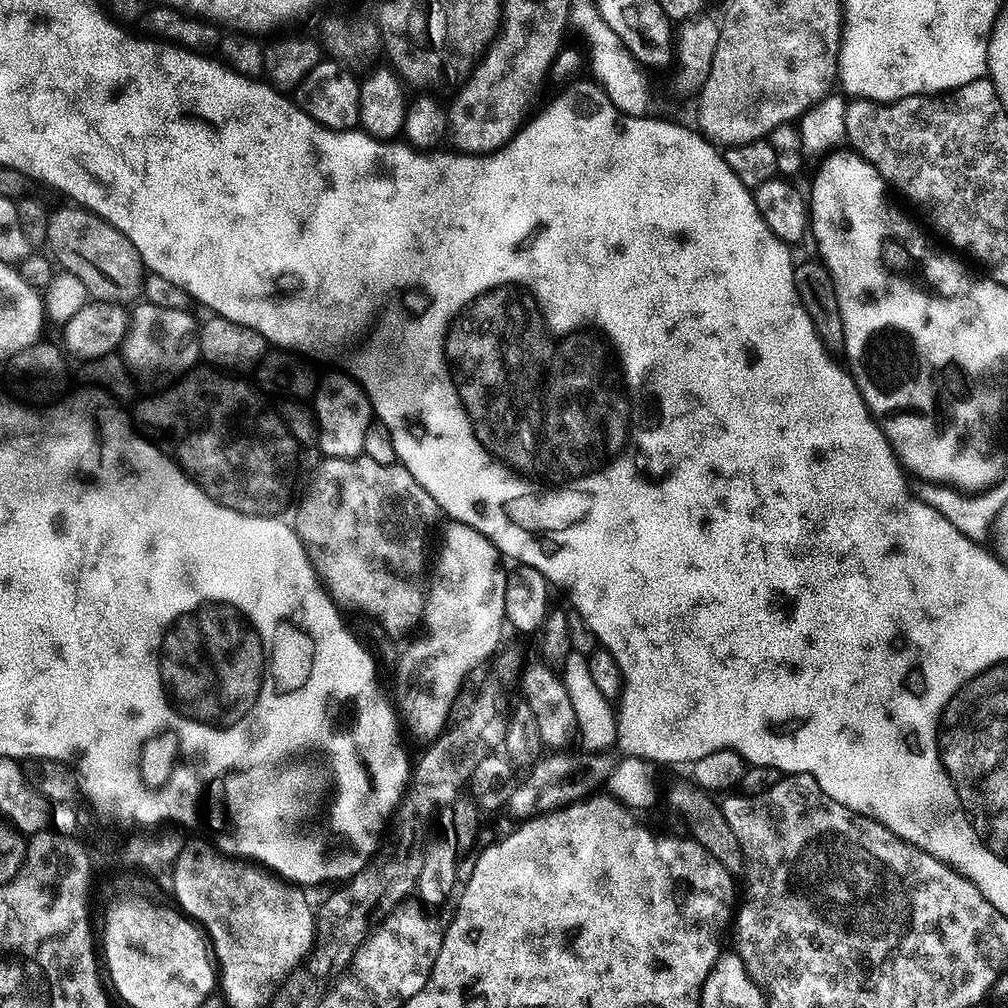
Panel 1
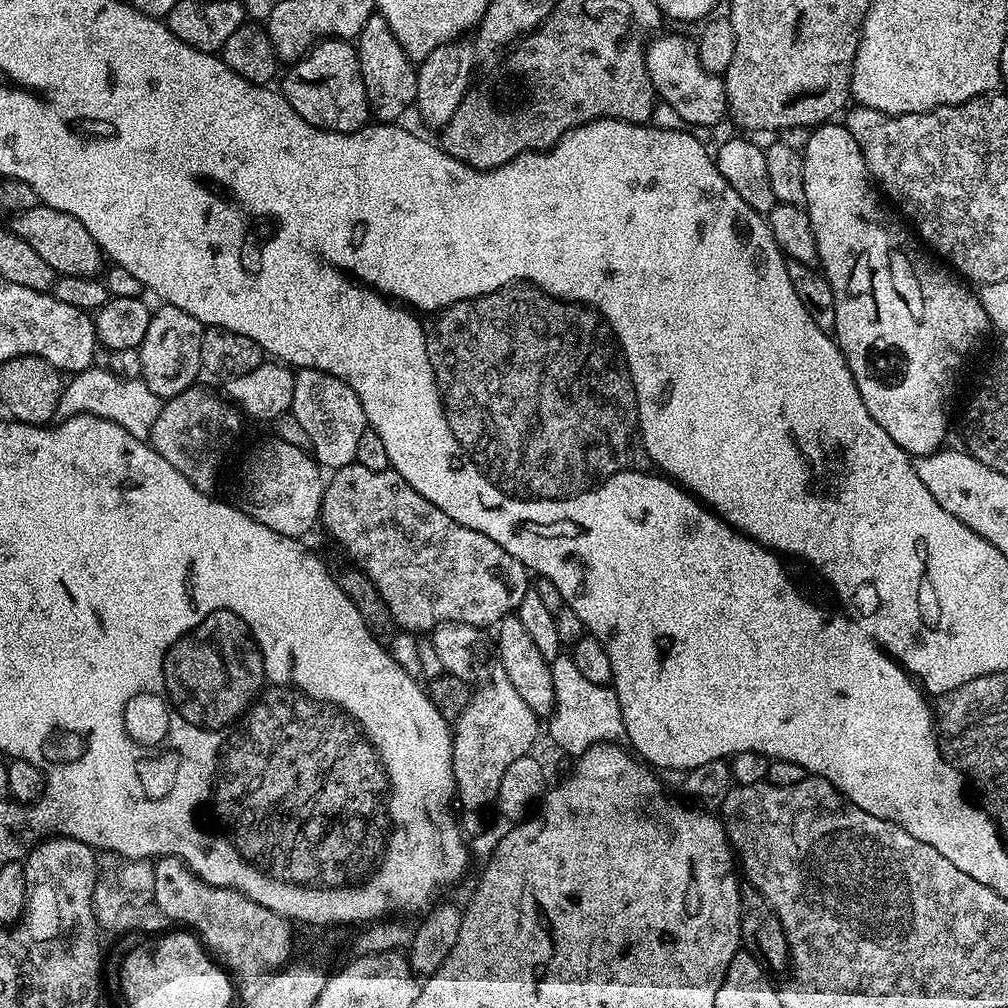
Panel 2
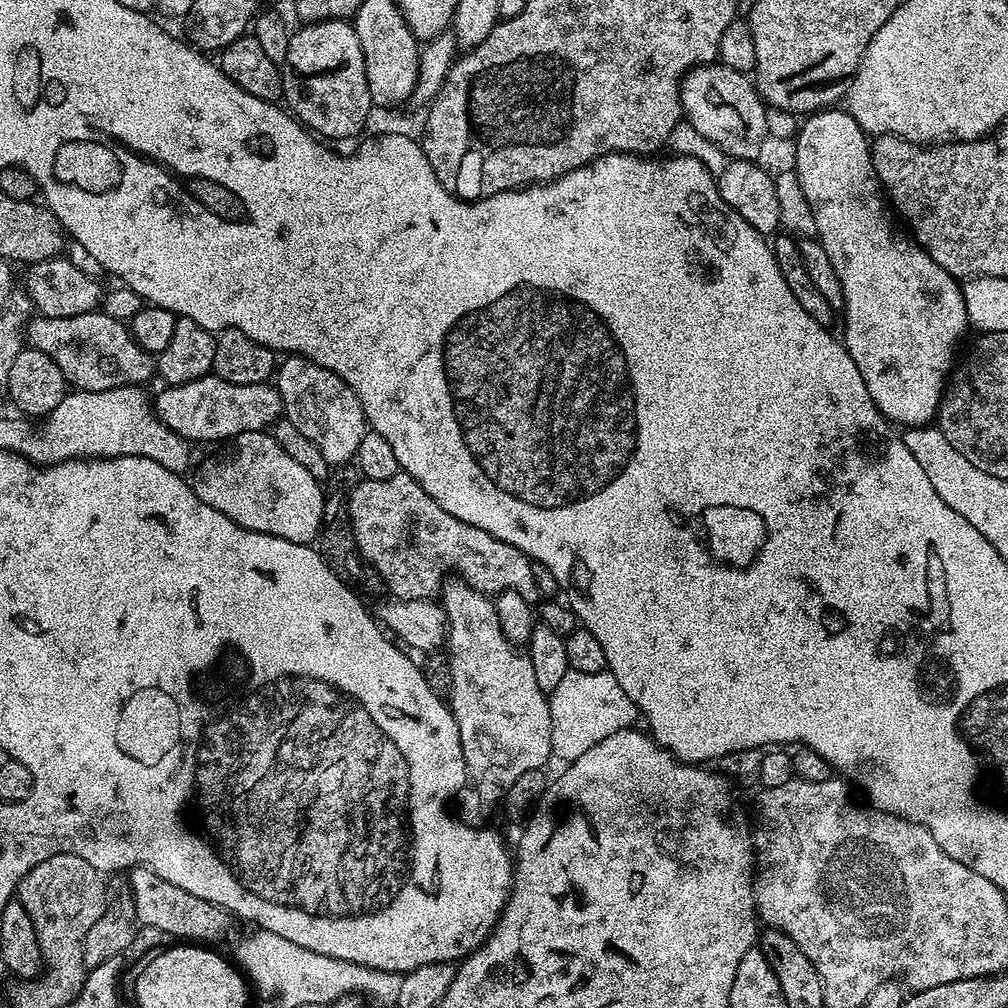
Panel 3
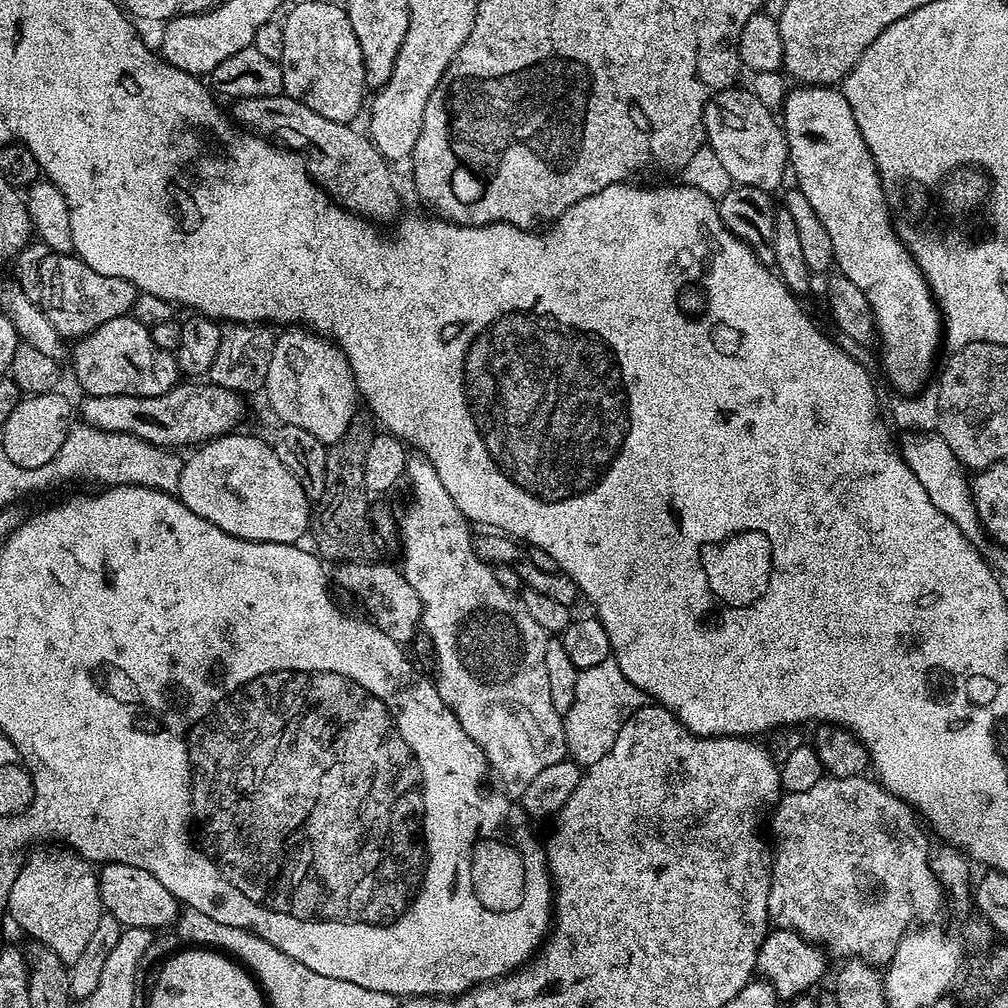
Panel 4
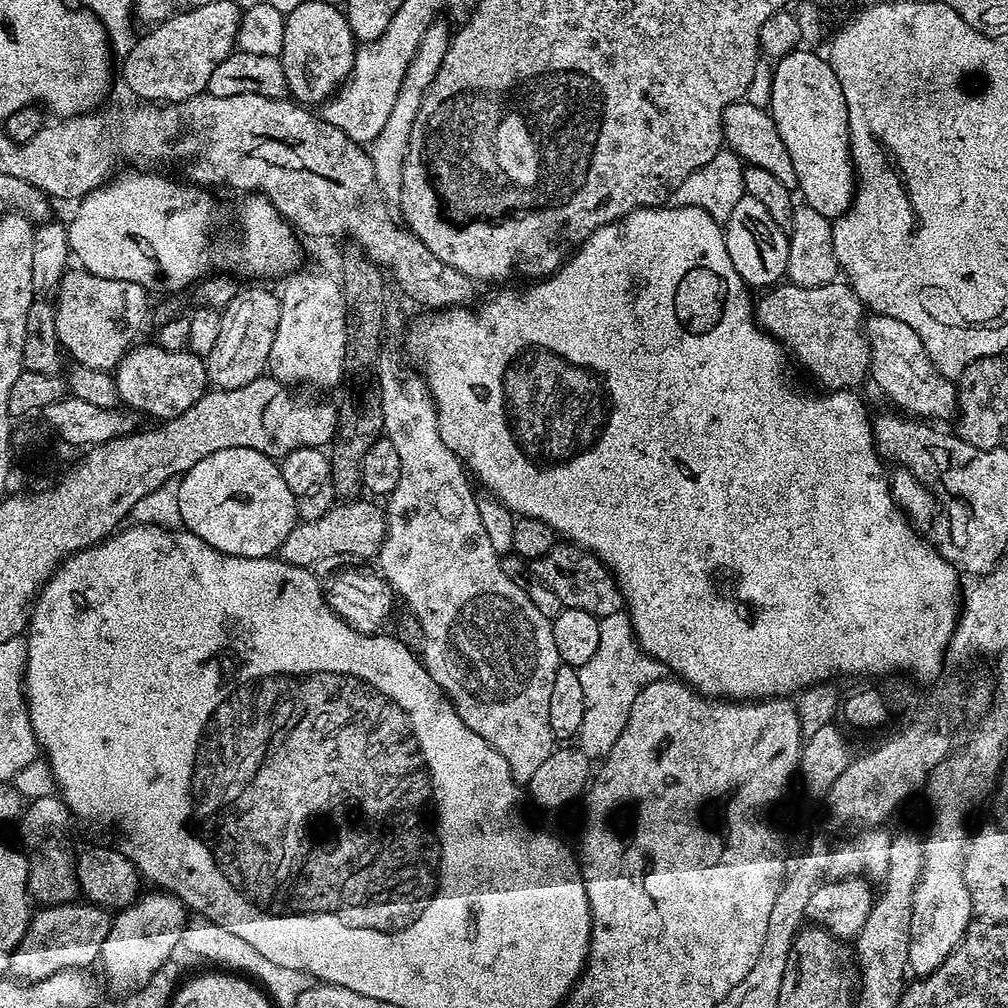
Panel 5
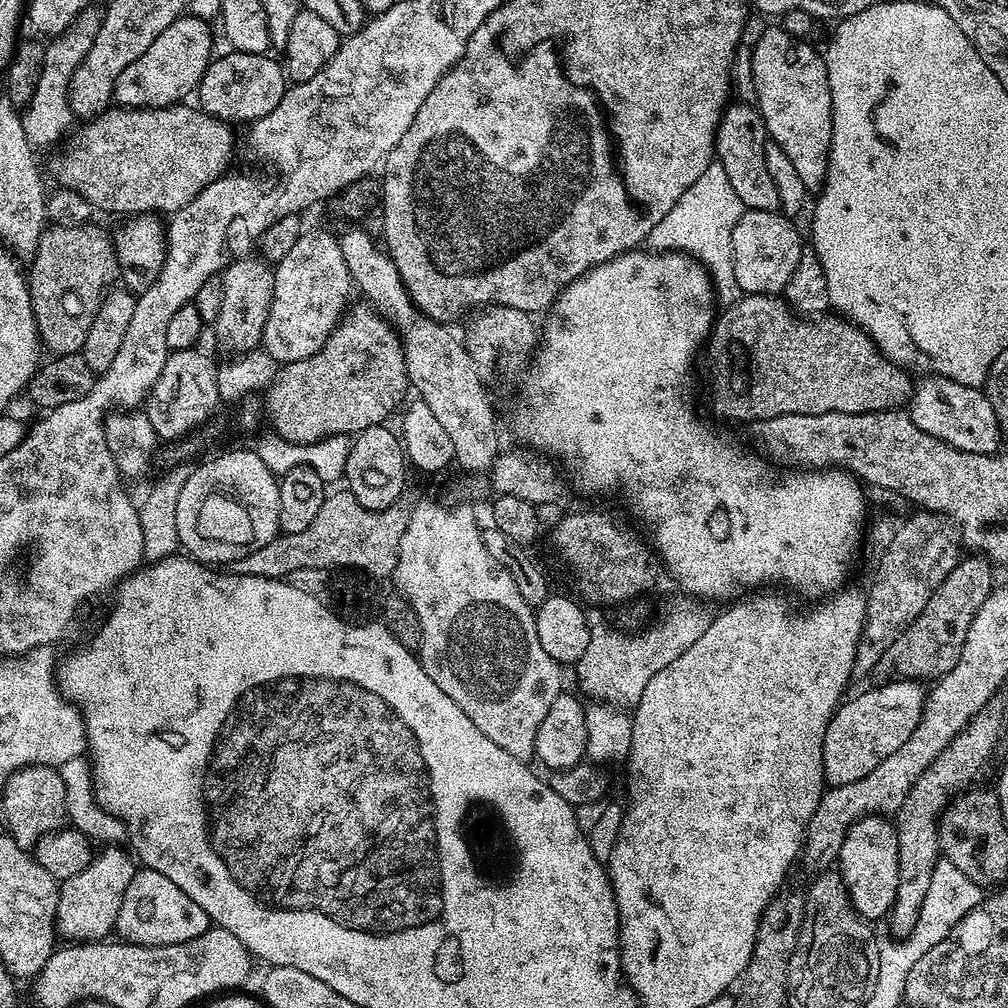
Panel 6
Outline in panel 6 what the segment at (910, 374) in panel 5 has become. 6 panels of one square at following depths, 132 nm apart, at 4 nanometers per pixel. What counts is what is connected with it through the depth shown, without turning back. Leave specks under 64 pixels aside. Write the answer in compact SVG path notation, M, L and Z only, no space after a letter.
M928 374L921 384L913 387L910 397L910 415L918 430L926 430L934 438L970 454L996 454L1001 451L1000 423L980 388L971 388L962 382L947 380L939 374Z

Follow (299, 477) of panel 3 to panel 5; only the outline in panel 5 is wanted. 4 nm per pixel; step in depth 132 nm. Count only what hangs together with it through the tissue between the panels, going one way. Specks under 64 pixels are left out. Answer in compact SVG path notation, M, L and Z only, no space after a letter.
M218 450L185 472L178 483L181 525L222 554L275 557L298 522L294 494L286 487L279 463L258 450Z

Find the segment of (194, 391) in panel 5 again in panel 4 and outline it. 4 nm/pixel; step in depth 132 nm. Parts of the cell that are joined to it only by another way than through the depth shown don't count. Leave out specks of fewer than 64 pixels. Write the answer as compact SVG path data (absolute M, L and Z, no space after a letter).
M132 315L110 318L90 334L79 337L71 345L72 372L80 383L81 393L89 396L117 396L130 394L154 398L175 388L181 379L180 367L171 352L162 350L154 342L152 329L138 322Z

